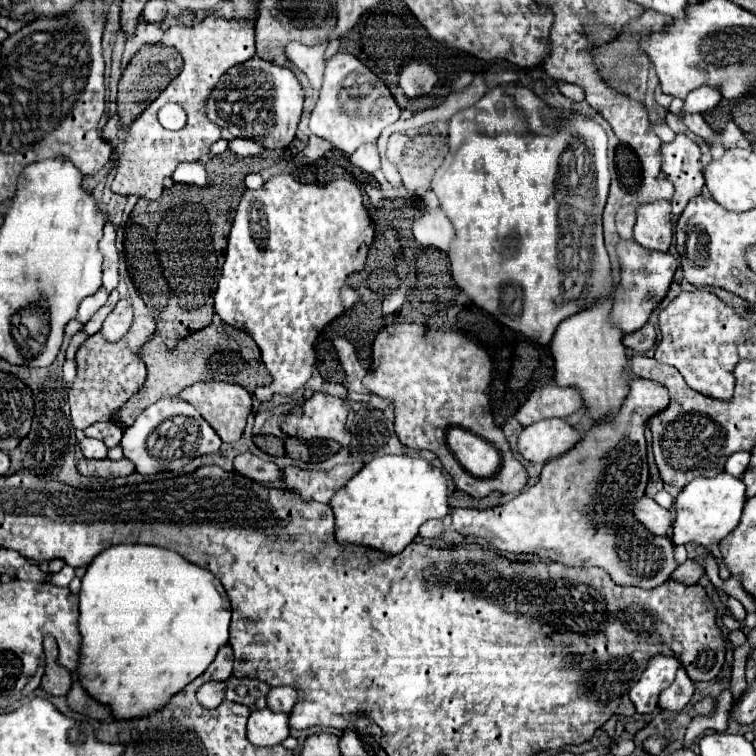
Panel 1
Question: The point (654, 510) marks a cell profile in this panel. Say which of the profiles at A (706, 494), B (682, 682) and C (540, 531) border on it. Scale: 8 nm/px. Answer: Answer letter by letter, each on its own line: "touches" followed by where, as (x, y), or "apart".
A: touches (673, 517)
B: apart
C: touches (641, 522)

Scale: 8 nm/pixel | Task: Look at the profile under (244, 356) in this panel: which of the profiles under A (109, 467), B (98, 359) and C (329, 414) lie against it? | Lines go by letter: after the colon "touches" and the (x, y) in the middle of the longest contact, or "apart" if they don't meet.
A: apart
B: touches (145, 378)
C: apart

